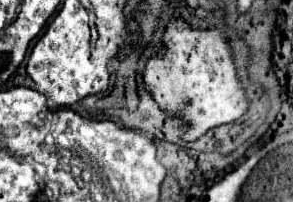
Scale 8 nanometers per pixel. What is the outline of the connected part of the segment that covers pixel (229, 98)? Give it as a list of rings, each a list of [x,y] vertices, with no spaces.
[[[172,22],[166,28],[164,44],[166,50],[146,64],[144,82],[160,108],[190,122],[190,130],[184,136],[186,140],[196,140],[210,128],[234,122],[246,112],[248,102],[238,84],[234,62],[222,32],[190,30],[182,22]]]

